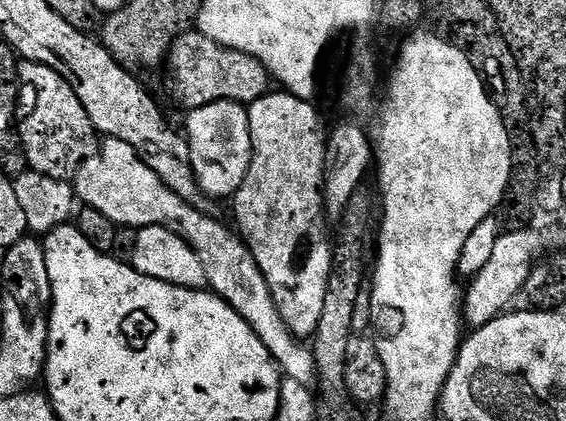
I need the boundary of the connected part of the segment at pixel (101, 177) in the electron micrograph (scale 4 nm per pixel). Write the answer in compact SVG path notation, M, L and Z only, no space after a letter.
M106 138L100 144L97 154L82 163L81 170L76 172L75 194L85 207L94 207L99 213L103 213L103 217L107 217L112 223L117 224L118 228L166 227L171 233L175 233L183 241L187 241L187 245L191 245L191 249L195 249L199 261L203 261L203 270L207 273L207 281L213 294L218 295L223 301L227 301L227 305L231 305L231 309L235 309L235 313L239 313L239 317L243 317L243 321L247 321L247 325L251 325L251 329L255 329L255 337L259 337L259 341L263 341L263 345L267 345L267 353L271 353L282 376L291 381L299 381L299 385L310 389L318 386L317 366L313 352L287 329L287 321L283 321L283 313L279 313L279 305L275 305L275 297L271 297L271 289L267 285L265 275L259 269L245 240L232 226L224 227L219 220L204 215L200 211L202 209L200 206L183 201L183 197L176 195L162 181L159 173L155 173L155 169L151 169L141 160L140 153L131 149L131 145L127 145L127 141Z

